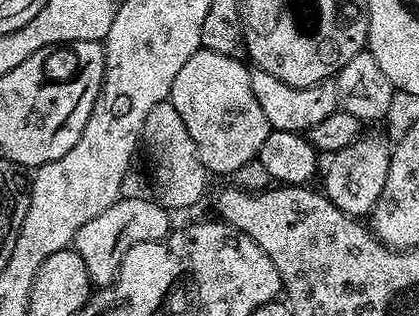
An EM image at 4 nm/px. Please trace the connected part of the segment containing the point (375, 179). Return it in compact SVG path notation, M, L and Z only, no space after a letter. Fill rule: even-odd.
M360 135L358 140L334 153L328 159L331 160L328 164L326 161L325 171L322 173L322 191L345 215L352 218L366 217L374 210L377 198L381 198L381 190L385 190L385 178L391 165L392 149L389 144L387 148L381 137L367 135Z

